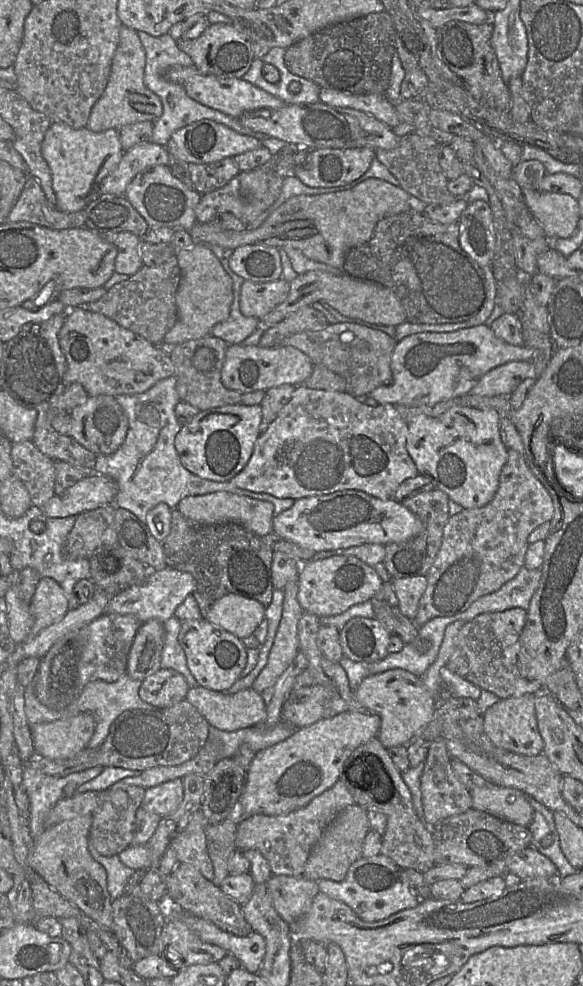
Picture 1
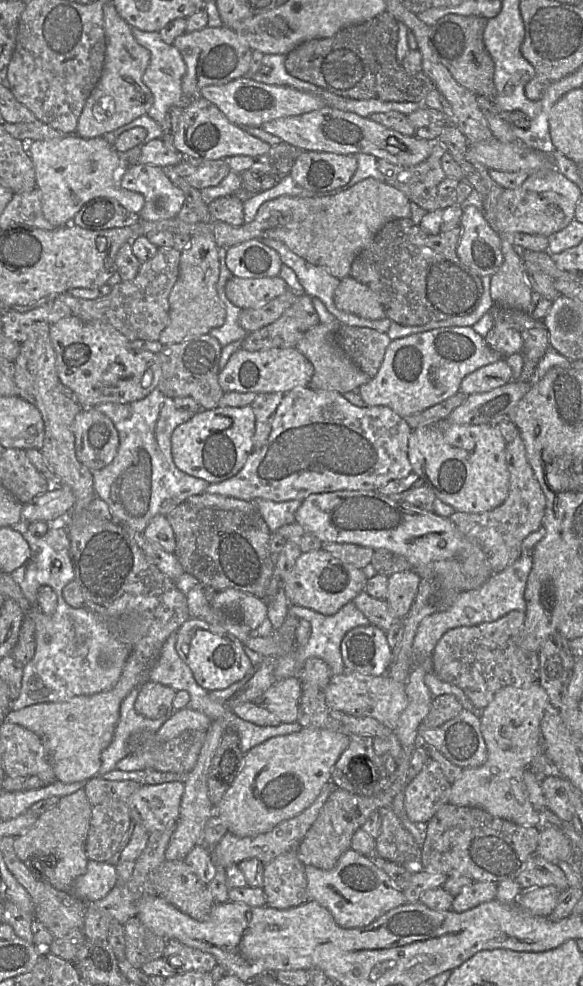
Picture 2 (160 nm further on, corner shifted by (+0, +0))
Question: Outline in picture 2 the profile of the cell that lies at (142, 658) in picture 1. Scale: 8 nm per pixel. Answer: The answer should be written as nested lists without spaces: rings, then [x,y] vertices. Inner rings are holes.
[[[130,654],[118,682],[112,689],[89,696],[76,696],[64,702],[39,703],[20,710],[10,709],[5,720],[34,732],[41,739],[57,780],[64,783],[88,781],[98,776],[101,766],[101,754],[113,739],[119,720],[121,702],[131,690],[135,687],[139,688],[147,680],[149,679],[147,679],[146,667],[138,658]]]

